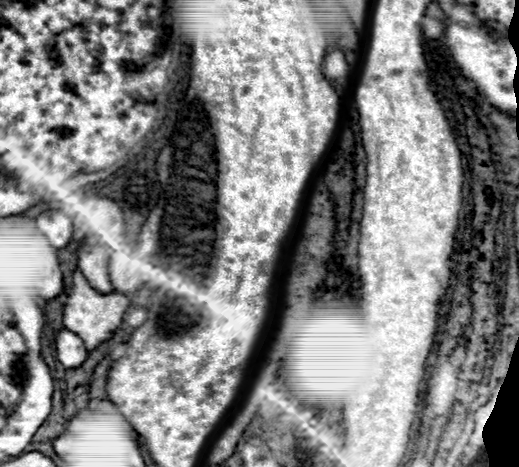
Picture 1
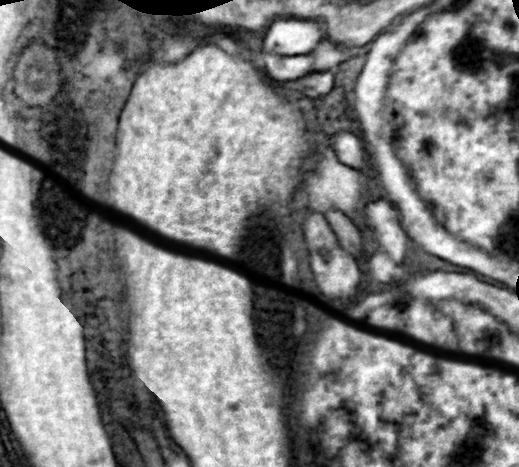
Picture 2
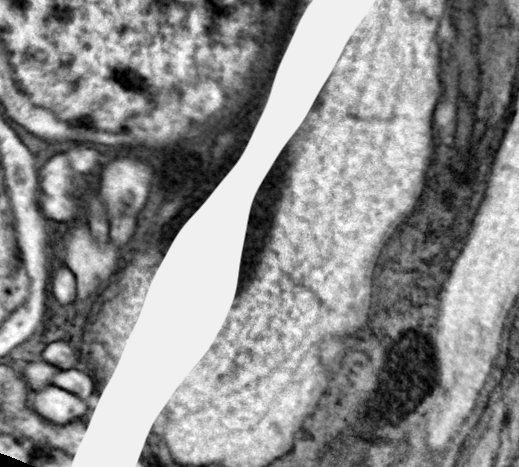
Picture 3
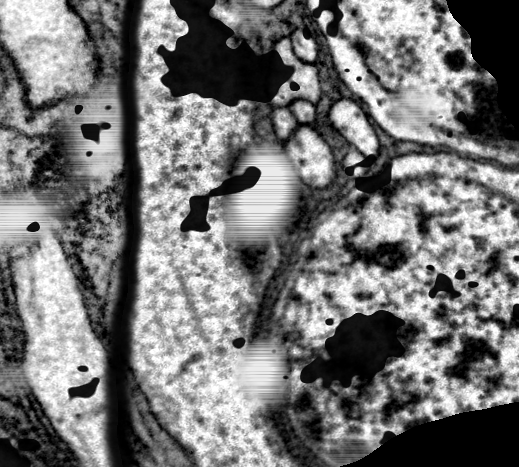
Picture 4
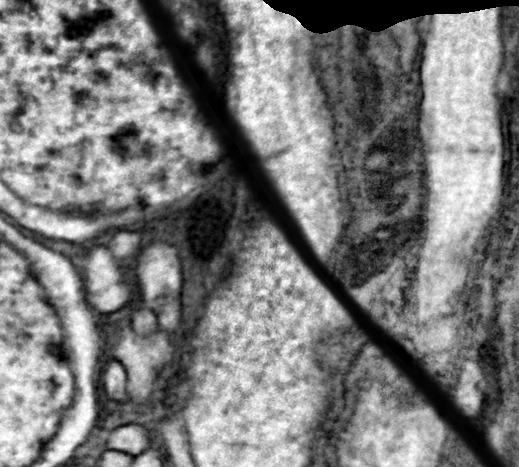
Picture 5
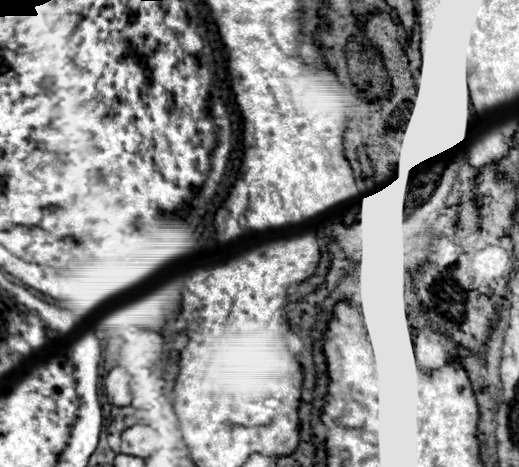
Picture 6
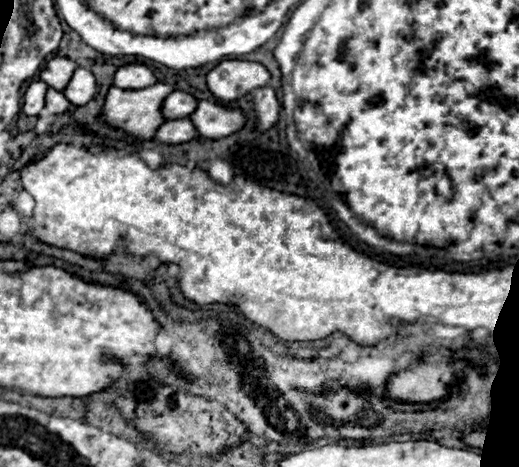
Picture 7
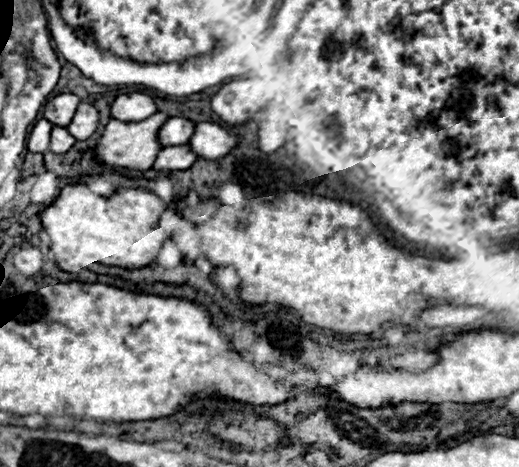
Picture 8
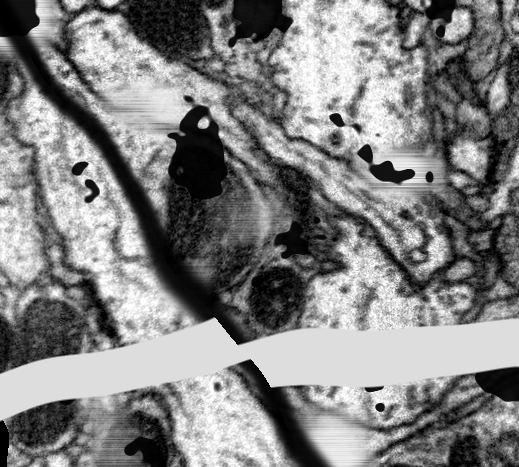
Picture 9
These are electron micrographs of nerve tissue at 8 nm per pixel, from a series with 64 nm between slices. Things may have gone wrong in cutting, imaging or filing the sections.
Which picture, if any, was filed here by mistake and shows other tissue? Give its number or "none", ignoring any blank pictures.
9

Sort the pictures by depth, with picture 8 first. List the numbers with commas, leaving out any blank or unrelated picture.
8, 7, 6, 5, 4, 3, 2, 1

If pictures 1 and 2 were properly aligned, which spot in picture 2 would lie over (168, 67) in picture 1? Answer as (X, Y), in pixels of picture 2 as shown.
(310, 412)

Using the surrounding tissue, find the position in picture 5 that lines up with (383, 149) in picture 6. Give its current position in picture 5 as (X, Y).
(368, 171)

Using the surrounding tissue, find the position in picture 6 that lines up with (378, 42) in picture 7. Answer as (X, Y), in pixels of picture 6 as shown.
(53, 203)

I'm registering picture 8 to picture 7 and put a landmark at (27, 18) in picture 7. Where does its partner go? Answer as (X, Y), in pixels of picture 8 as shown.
(25, 54)

